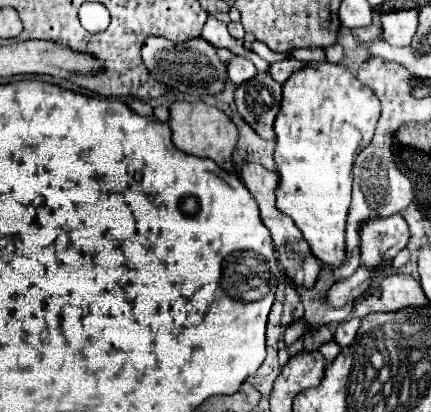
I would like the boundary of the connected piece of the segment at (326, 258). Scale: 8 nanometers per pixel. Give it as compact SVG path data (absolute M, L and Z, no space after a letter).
M307 63L305 69L295 71L287 83L283 85L283 101L275 119L277 145L273 159L277 163L277 209L291 217L293 223L301 229L305 241L311 247L315 259L331 269L335 265L343 265L345 251L345 225L347 225L347 209L351 205L351 183L353 183L353 163L355 157L371 143L377 119L381 113L379 99L371 89L361 85L341 63L333 65L325 63Z

